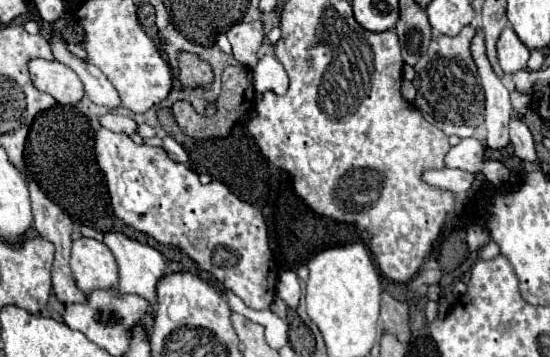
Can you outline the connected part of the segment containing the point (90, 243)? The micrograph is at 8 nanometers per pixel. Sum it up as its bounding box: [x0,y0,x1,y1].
[70,237,118,295]

